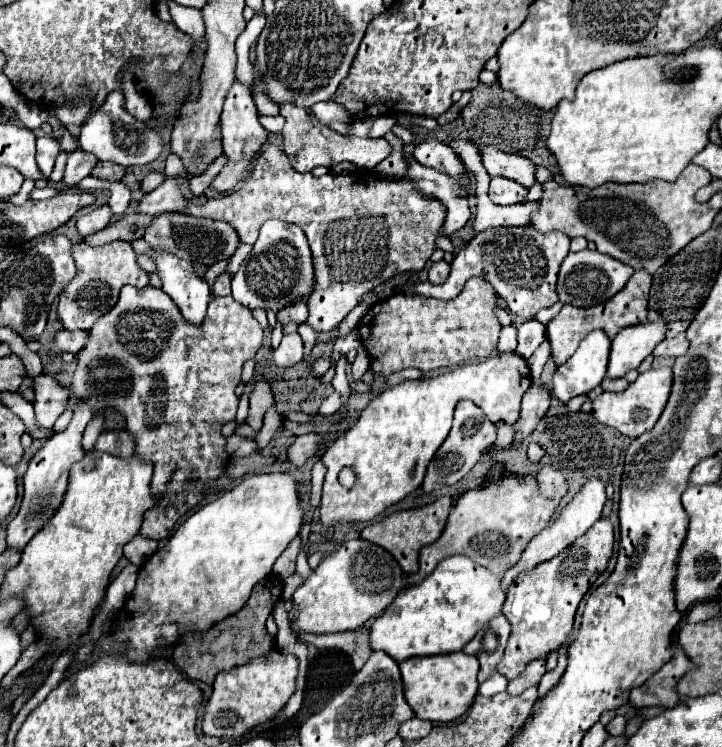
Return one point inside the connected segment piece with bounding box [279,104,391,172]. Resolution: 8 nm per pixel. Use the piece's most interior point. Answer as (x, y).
(309, 144)

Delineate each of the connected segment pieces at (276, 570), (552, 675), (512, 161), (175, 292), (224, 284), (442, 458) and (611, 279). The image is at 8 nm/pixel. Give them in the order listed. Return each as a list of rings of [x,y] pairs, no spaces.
[[[299,536],[295,538],[295,542],[291,542],[285,552],[277,558],[275,566],[273,566],[273,574],[281,576],[281,578],[287,578],[295,572],[295,558],[297,558],[297,552],[299,552]]]
[[[557,666],[553,668],[553,670],[549,670],[549,672],[545,672],[545,676],[541,678],[541,682],[539,682],[539,698],[547,692],[547,690],[551,690],[555,684],[557,684],[557,680],[561,678],[559,674],[563,674],[565,670],[559,670]]]
[[[481,144],[479,152],[489,176],[507,176],[511,180],[519,180],[525,188],[535,184],[535,164],[529,158],[503,152],[497,144]]]
[[[151,248],[149,258],[157,266],[161,290],[165,290],[175,300],[185,320],[199,324],[205,318],[205,310],[211,298],[207,280],[197,276],[191,260],[183,260],[175,254],[169,254],[167,250]]]
[[[225,272],[219,274],[217,280],[215,280],[215,284],[213,284],[213,294],[215,294],[215,296],[229,296],[229,294],[231,294],[229,282],[231,282],[229,274],[225,274]]]
[[[461,400],[455,408],[455,420],[453,420],[453,428],[447,436],[447,440],[441,444],[441,448],[435,452],[433,460],[427,466],[427,474],[425,480],[421,484],[421,488],[425,492],[433,492],[445,486],[453,486],[455,482],[459,482],[479,460],[481,452],[485,448],[489,448],[497,438],[497,426],[493,422],[487,420],[487,416],[483,414],[481,408],[477,408],[471,400]]]
[[[581,250],[581,252],[569,252],[569,256],[563,260],[563,266],[559,270],[559,280],[557,280],[557,296],[559,302],[571,304],[577,308],[589,308],[601,302],[607,302],[613,298],[625,282],[631,278],[633,268],[607,256],[597,250]]]

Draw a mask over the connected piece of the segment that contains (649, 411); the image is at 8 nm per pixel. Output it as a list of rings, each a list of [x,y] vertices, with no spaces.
[[[663,366],[663,368],[651,368],[643,374],[639,374],[639,378],[629,384],[629,388],[621,394],[611,394],[611,392],[603,392],[601,396],[597,396],[593,400],[593,414],[599,422],[617,428],[623,436],[631,436],[637,438],[643,432],[651,430],[655,426],[655,422],[659,420],[669,394],[671,394],[671,386],[673,386],[673,368]]]

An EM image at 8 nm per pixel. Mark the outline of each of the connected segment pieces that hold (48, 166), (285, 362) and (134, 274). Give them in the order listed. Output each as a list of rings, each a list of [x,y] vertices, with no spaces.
[[[43,136],[37,138],[37,166],[43,176],[51,174],[59,152],[61,152],[61,148],[57,148],[53,142],[49,142],[49,138],[43,138]]]
[[[285,334],[279,348],[273,350],[271,368],[289,368],[295,366],[303,358],[303,342],[299,334]]]
[[[85,242],[73,246],[73,256],[77,264],[77,276],[59,294],[57,314],[65,330],[89,330],[91,324],[115,306],[119,290],[125,284],[149,286],[149,276],[135,262],[135,252],[129,242],[111,242],[103,246],[89,246]]]

